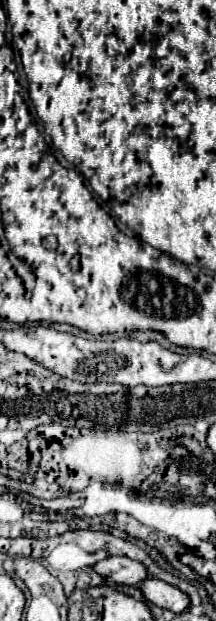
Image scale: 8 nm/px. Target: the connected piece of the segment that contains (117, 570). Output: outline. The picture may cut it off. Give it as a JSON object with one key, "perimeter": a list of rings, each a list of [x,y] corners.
{"perimeter":[[[106,557],[104,561],[98,561],[94,565],[94,571],[114,583],[134,585],[134,587],[140,587],[140,583],[150,577],[144,563],[128,557]]]}

